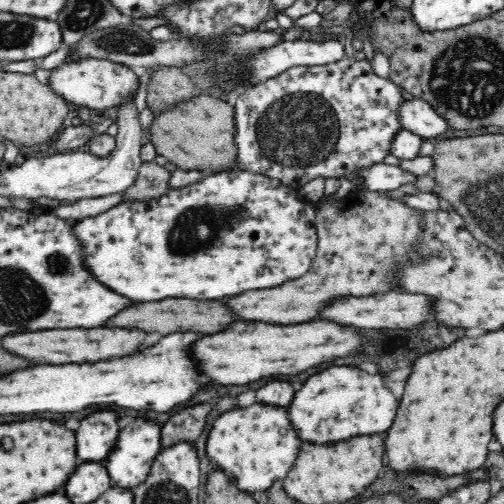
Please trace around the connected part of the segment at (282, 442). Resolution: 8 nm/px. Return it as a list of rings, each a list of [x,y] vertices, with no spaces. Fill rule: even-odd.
[[[256,402],[248,408],[234,408],[216,418],[206,450],[210,460],[218,464],[238,488],[253,494],[256,490],[268,490],[276,480],[288,476],[300,452],[300,444],[286,408]]]

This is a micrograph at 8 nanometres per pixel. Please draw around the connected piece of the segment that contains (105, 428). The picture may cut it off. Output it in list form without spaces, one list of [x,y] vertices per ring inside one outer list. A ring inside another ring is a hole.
[[[98,412],[82,420],[76,430],[78,458],[86,462],[100,462],[108,458],[118,438],[118,416],[114,412]]]

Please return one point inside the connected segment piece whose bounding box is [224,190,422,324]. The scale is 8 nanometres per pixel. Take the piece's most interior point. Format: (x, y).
(361, 237)

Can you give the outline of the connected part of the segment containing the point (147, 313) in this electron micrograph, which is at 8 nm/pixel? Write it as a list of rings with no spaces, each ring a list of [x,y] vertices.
[[[172,298],[172,300],[160,300],[160,302],[142,302],[142,304],[130,306],[124,312],[120,310],[120,314],[116,314],[116,318],[110,318],[104,326],[138,328],[144,332],[160,332],[160,334],[170,334],[170,332],[180,332],[180,330],[214,334],[214,332],[224,330],[230,322],[234,322],[234,316],[220,302],[196,302],[196,300]]]

